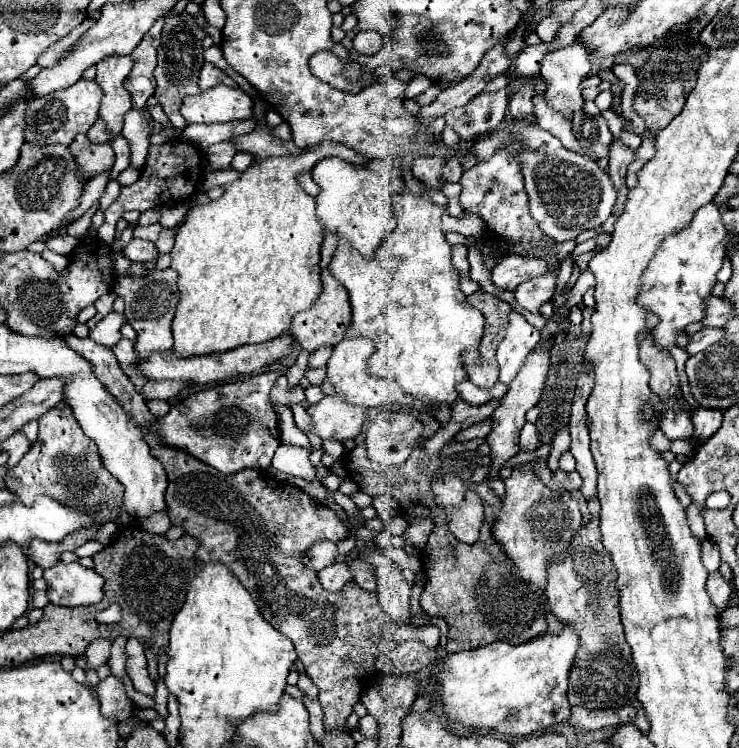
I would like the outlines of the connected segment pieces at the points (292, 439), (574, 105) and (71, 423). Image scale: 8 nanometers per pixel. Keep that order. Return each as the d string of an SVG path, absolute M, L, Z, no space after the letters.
M277 407L279 413L279 431L281 431L281 441L287 445L295 445L295 447L303 447L307 451L311 449L309 439L305 437L305 433L301 433L295 423L293 423L293 413L289 407Z
M571 43L567 47L557 47L549 53L545 53L543 63L541 63L541 77L547 83L547 91L545 91L545 99L547 103L563 113L567 119L571 119L573 111L579 111L583 105L583 97L581 97L581 81L589 75L591 71L591 61L589 61L589 53L581 43Z
M63 401L39 417L39 439L21 457L21 461L7 471L5 485L25 505L31 505L35 495L47 493L63 503L81 503L91 509L99 509L117 507L123 495L121 483L103 467L97 445L89 443L87 435L69 411L69 405Z

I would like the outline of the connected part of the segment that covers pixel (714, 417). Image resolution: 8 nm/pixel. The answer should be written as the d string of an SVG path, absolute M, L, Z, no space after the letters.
M699 407L693 411L693 439L697 439L695 443L703 443L705 439L709 439L723 423L723 411L709 411L705 407Z

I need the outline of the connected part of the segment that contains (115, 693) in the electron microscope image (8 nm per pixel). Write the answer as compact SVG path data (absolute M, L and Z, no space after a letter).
M109 675L99 681L97 693L101 699L101 713L109 719L123 721L133 715L133 701L125 693L123 679L117 675Z

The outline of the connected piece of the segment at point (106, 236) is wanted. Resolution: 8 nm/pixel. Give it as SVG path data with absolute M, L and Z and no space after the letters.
M169 141L169 143L163 143L163 145L151 145L141 179L137 183L129 185L129 187L121 187L119 197L109 205L109 209L105 209L105 221L97 229L99 239L103 243L111 245L113 235L115 235L115 225L121 219L121 215L129 209L145 211L145 209L151 209L151 207L161 207L165 203L185 201L187 197L191 197L197 191L197 183L201 181L201 177L203 177L201 155L193 145L183 143L183 141L173 141L173 143Z

